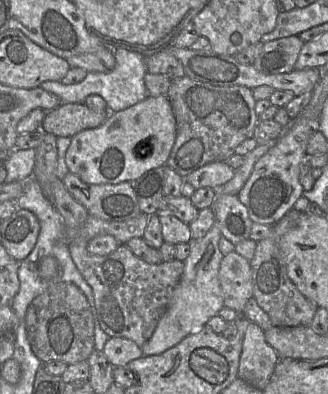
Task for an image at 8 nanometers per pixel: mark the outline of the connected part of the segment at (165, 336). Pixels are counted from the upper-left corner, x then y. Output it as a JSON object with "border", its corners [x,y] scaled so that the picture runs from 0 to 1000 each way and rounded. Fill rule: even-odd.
{"border":[[[665,569],[607,609],[576,614],[582,635],[561,668],[552,706],[534,728],[503,794],[488,807],[463,853],[430,878],[436,901],[479,901],[540,876],[579,845],[628,825],[631,815],[683,779],[665,690],[680,647],[668,632],[677,602]]]}

